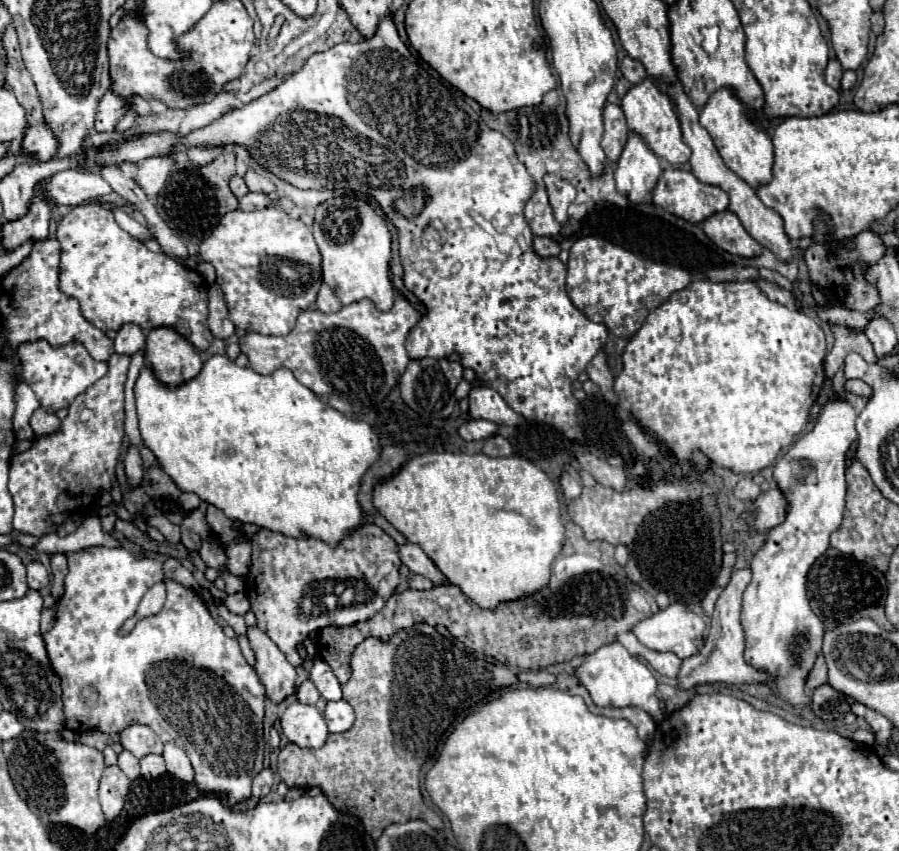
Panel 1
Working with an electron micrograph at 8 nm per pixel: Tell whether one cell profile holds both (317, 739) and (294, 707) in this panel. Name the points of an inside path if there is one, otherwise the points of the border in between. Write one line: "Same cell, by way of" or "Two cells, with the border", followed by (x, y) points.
Same cell, by way of (315, 735), (293, 721)

